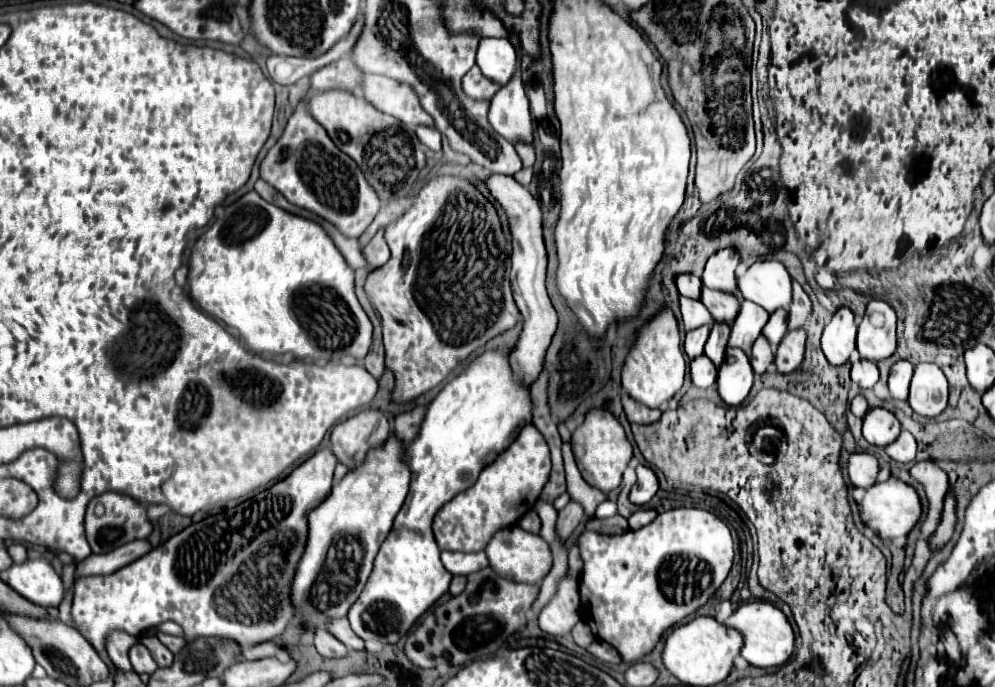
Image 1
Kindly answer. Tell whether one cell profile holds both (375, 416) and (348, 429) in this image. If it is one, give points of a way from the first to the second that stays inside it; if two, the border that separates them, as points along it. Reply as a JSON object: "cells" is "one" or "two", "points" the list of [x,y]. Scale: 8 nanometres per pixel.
{"cells":"one","points":[[361,421]]}

